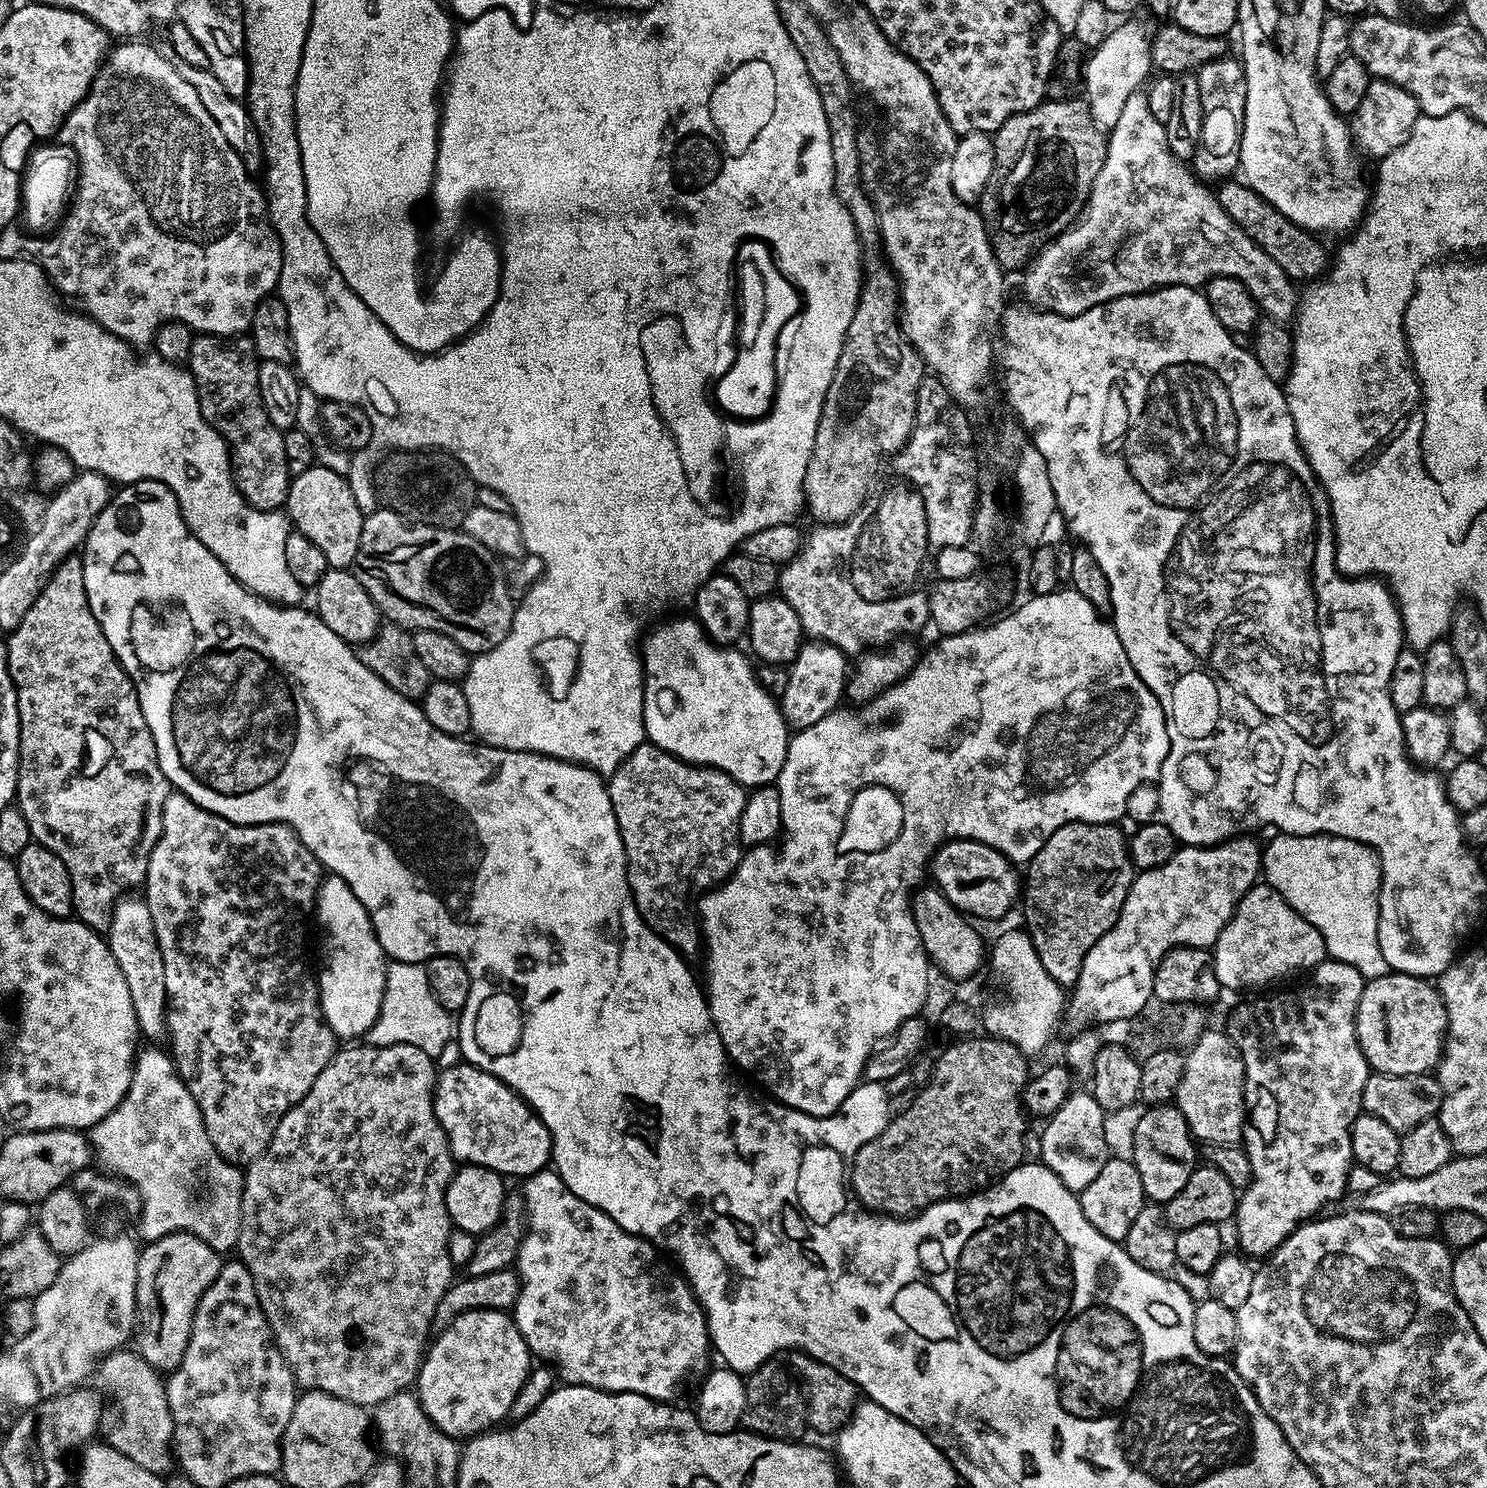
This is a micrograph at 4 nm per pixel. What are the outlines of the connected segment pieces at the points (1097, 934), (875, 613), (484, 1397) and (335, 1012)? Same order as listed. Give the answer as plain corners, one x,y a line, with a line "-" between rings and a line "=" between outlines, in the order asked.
1081,820
1067,824
1054,830
1054,834
1046,838
1042,850
1038,850
1026,865
1028,876
1026,872
1022,896
1025,901
1028,899
1028,905
1024,908
1023,927
1034,942
1038,958
1042,958
1042,966
1046,966
1046,974
1065,990
1076,985
1082,962
1086,954
1090,954
1090,946
1114,926
1126,902
1126,894
1130,894
1134,869
1128,853
1129,837
1123,836
1118,829
1116,824
1087,824
=
866,502
856,511
849,520
843,524
820,524
812,533
807,534
806,539
801,543
800,551
796,557
789,560
780,568
779,595
798,614
798,622
802,626
805,637
823,640
826,644
833,644
836,649
843,652
849,658
856,658
865,650
876,650
889,642
900,638
908,638
911,632
920,632
928,628
930,620
924,616
924,595
923,591
911,590
904,593
904,600
896,600
896,604
864,604
852,588
848,588
848,580
844,580
844,572
840,572
840,560
848,556
848,548
852,548
852,540
856,540
856,532
868,524
870,518
876,513
877,505
=
475,1308
464,1312
437,1336
425,1351
414,1381
430,1422
453,1438
471,1438
507,1421
514,1398
534,1367
534,1357
515,1319
508,1312
=
328,874
321,879
316,895
314,924
320,927
324,939
320,948
320,972
318,968
324,1022
341,1041
359,1041
367,1037
370,1026
378,1018
389,966
372,925
372,913
358,902
354,890
342,878

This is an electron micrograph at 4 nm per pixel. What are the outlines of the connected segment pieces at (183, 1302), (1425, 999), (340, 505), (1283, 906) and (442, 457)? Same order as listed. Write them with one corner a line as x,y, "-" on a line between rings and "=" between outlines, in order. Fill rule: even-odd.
175,1232
145,1243
140,1248
134,1348
142,1358
146,1358
146,1362
150,1362
150,1366
156,1368
157,1372
170,1374
182,1362
182,1354
186,1354
186,1342
190,1342
190,1330
196,1307
210,1282
218,1278
221,1263
221,1253
215,1252
213,1248
206,1246
206,1242
202,1242
202,1238
189,1232
=
1389,971
1386,976
1379,976
1365,983
1356,1011
1356,1041
1372,1072
1385,1072
1391,1076
1425,1075
1439,1065
1447,1032
1448,1015
1439,987
1425,977
=
314,466
302,474
291,477
288,485
286,515
291,527
302,533
322,554
326,554
329,568
351,569
356,562
358,542
362,538
365,513
352,493
343,475
334,470
=
1257,882
1252,889
1238,902
1236,912
1230,918
1230,922
1218,934
1214,947
1211,949
1212,965
1214,966
1214,974
1218,974
1218,982
1221,989
1228,988
1260,988
1263,984
1272,984
1275,980
1284,980
1287,976
1292,976
1295,972
1304,972
1303,974
1311,973
1312,969
1316,968
1328,956
1328,951
1324,945
1322,934
1318,934
1318,930
1310,922
1306,922
1306,918
1302,918
1302,914
1298,914
1298,910
1294,910
1290,906
1290,902
1286,902
1286,898
1282,898
1282,894
1278,894
1276,888
1272,888
1266,882
=
439,450
393,451
376,468
376,492
385,509
397,512
413,524
459,529
477,504
478,487
456,457

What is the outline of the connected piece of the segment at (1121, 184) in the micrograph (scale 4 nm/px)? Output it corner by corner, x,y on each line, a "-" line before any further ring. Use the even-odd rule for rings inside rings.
1145,91
1130,94
1106,139
1106,158
1102,162
1102,170
1098,170
1098,178
1094,178
1094,186
1082,215
1067,232
1061,232
1055,240
1045,243
1023,273
1023,299
1031,307
1042,312
1056,312
1060,316
1077,316
1114,298
1136,296
1168,284
1196,288
1207,285
1215,276
1225,276
1242,281
1267,319
1288,322
1295,317
1297,285
1266,251
1260,249
1231,220
1213,189
1197,179
1191,167
1169,150
1164,124
1150,114
-
1087,260
1088,268
1079,272
1076,267

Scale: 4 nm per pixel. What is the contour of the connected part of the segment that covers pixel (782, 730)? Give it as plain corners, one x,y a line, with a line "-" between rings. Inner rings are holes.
688,616
668,620
656,629
653,627
642,640
644,734
647,743
677,756
685,764
699,764
701,768
725,772
748,790
775,785
786,762
790,739
790,729
780,713
777,697
763,688
753,661
748,661
739,652
739,647
715,644
700,621

